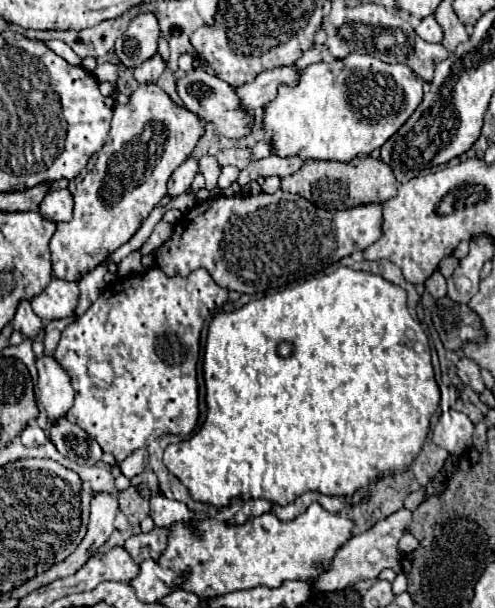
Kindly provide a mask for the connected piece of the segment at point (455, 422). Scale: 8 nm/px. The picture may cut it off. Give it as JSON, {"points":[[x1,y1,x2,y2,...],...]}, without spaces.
{"points":[[447,411,439,417,437,425,431,431,431,441,447,449,453,457,463,455,471,447,473,421,459,411]]}

